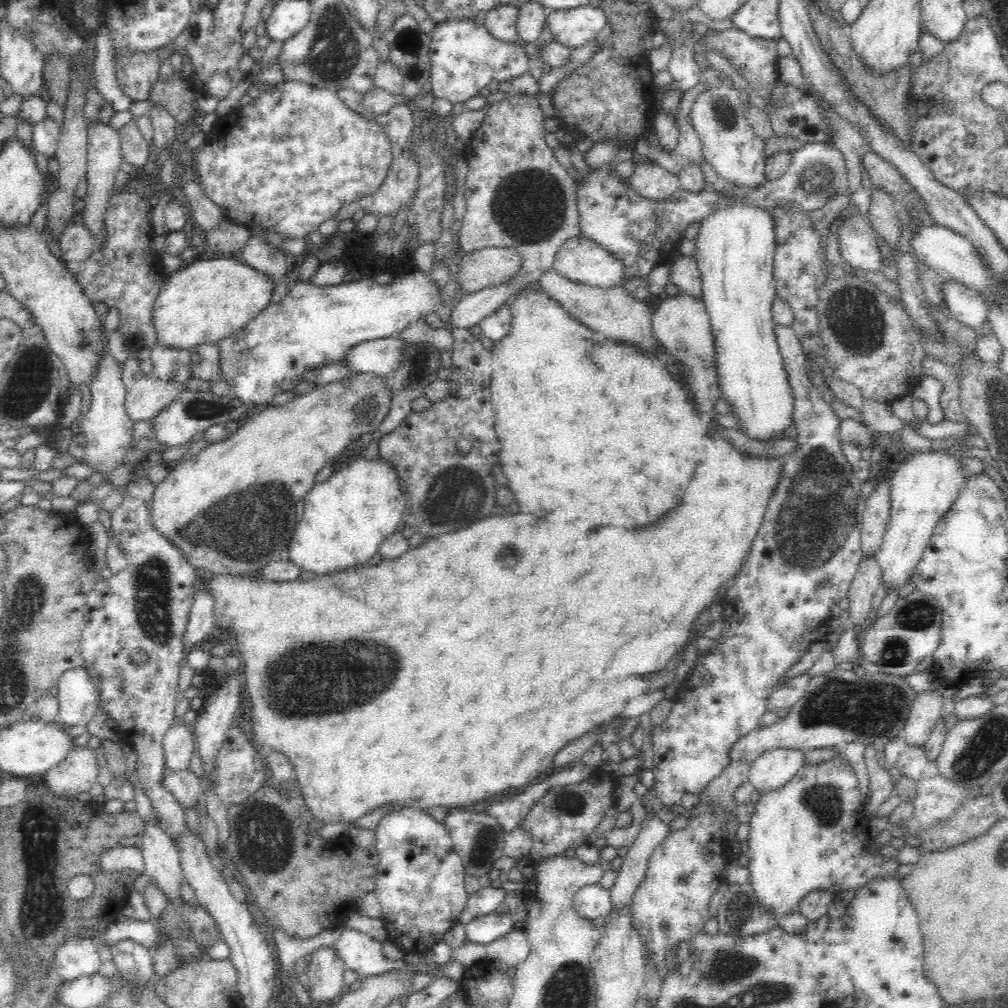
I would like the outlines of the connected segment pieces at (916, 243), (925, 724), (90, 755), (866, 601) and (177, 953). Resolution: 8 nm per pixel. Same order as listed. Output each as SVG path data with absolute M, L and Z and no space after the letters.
M936 224L921 225L916 229L910 238L909 255L913 256L920 263L926 264L936 274L940 274L945 281L958 281L961 284L968 285L970 288L976 288L987 296L989 307L994 300L992 293L992 282L980 255L974 251L974 247L966 236L955 232L946 226Z
M937 691L920 692L919 700L914 702L908 722L906 722L903 737L908 747L923 747L923 745L931 738L931 733L939 724L941 718L941 710L944 698L937 694Z
M88 746L76 748L66 760L42 776L46 788L56 798L76 799L97 783L98 764L94 750Z
M863 558L847 592L849 624L866 626L873 616L872 598L881 582L881 568L876 558Z
M182 898L168 900L162 914L152 921L157 937L149 952L153 974L159 979L166 979L166 976L188 964L200 963L207 958L206 947L202 946L214 946L223 940L222 931L210 911L200 903L192 906Z

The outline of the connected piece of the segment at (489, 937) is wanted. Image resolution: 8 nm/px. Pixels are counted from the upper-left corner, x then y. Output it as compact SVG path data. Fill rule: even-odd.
M488 913L465 924L464 938L466 942L487 945L514 928L516 927L510 914Z

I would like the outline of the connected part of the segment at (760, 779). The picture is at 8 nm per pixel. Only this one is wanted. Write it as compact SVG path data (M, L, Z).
M770 748L753 760L748 781L758 792L782 788L806 763L805 756L796 748Z

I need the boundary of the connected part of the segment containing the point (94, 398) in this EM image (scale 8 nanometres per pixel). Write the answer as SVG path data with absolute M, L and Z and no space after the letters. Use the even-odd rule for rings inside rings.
M108 352L101 363L97 378L88 384L91 404L81 422L81 433L87 440L87 447L77 462L88 464L92 472L100 472L102 476L110 476L116 468L120 468L122 464L133 459L127 456L130 454L132 421L124 408L125 386L122 383L121 374L119 363Z

